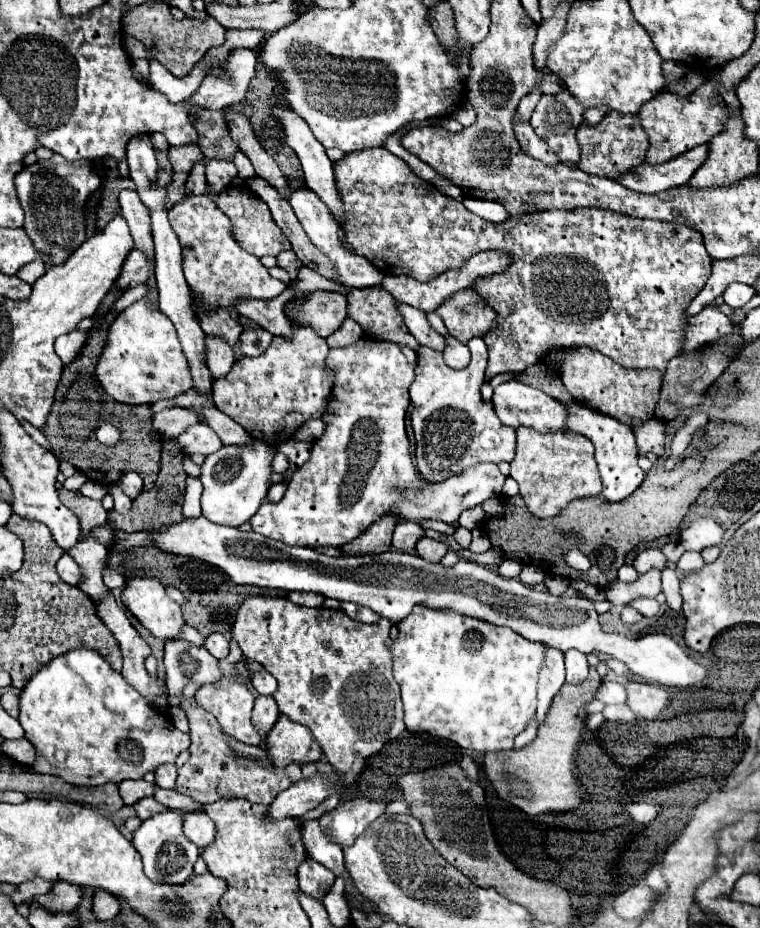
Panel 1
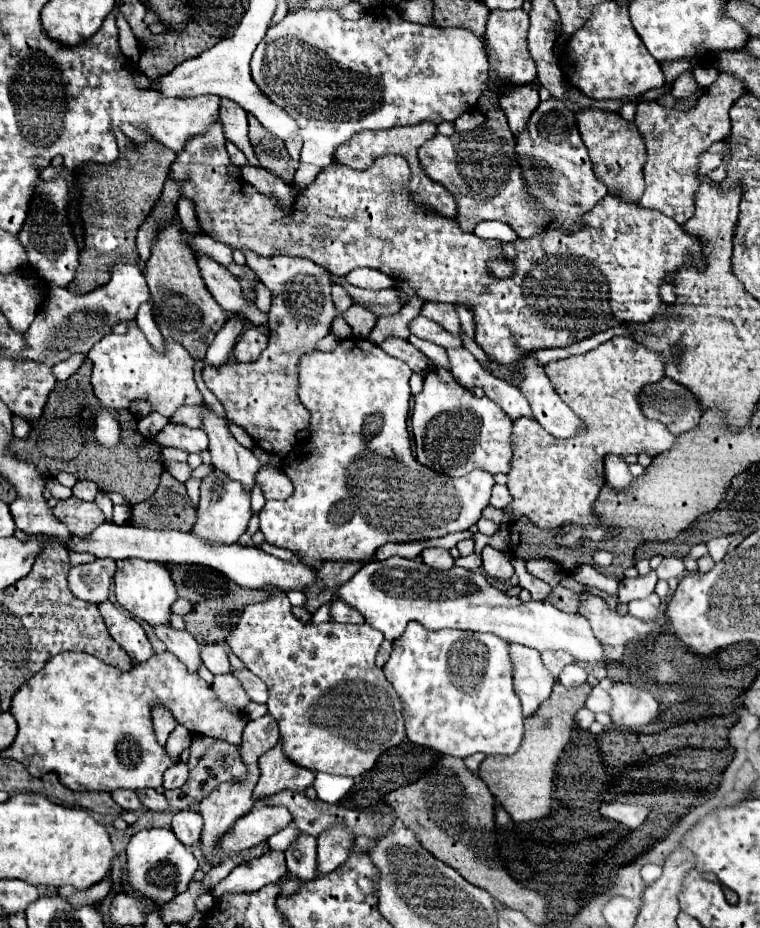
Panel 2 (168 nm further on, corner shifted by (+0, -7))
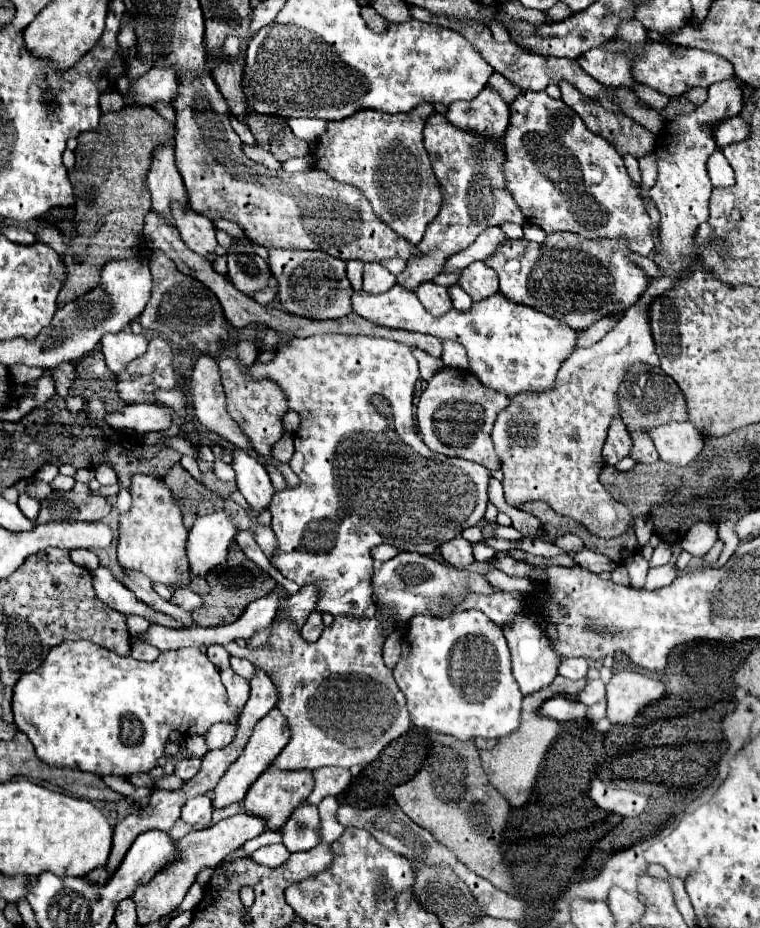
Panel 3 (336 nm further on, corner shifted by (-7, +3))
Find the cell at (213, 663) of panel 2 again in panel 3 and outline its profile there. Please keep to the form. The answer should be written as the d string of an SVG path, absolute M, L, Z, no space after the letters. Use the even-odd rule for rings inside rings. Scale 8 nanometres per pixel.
M209 646L207 648L207 658L221 670L221 668L229 668L229 654L227 654L227 650L223 648L223 646Z

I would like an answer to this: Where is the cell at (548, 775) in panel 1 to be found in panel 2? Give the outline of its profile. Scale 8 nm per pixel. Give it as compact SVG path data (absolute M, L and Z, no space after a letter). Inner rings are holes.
M560 682L554 684L550 698L538 708L538 712L526 718L526 734L516 754L512 756L486 756L480 764L478 776L486 782L494 798L510 814L514 822L542 820L552 812L554 802L554 770L560 754L570 742L574 730L574 716L584 706L592 686L586 682L578 688L564 688Z

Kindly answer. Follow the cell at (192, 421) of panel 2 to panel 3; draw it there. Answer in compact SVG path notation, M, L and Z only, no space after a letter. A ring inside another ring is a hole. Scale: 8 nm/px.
M199 356L193 364L193 370L191 370L191 376L189 376L189 396L191 396L191 404L193 404L193 414L197 418L197 422L201 426L205 426L207 430L219 434L221 438L225 438L227 442L231 442L233 446L245 450L247 454L251 454L253 458L257 458L269 472L271 476L271 482L277 486L277 490L283 490L285 488L285 480L283 476L279 474L279 470L275 466L269 466L263 462L261 456L257 456L257 452L249 446L249 440L243 436L243 432L239 430L239 426L235 426L235 422L231 420L231 416L225 412L225 394L223 394L223 384L221 384L221 374L219 374L219 366L217 362L211 358L211 356Z

